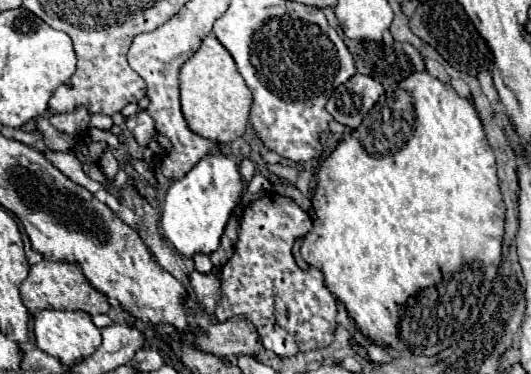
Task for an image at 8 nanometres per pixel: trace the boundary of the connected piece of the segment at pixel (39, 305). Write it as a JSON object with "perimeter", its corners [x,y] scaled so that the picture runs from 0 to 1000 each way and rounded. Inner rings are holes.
{"perimeter":[[[79,695],[68,711],[60,711],[53,743],[38,759],[38,786],[53,834],[60,840],[68,829],[105,824],[105,829],[158,829],[177,845],[177,840],[200,840],[207,824],[203,797],[158,743],[151,706],[121,695]]]}

